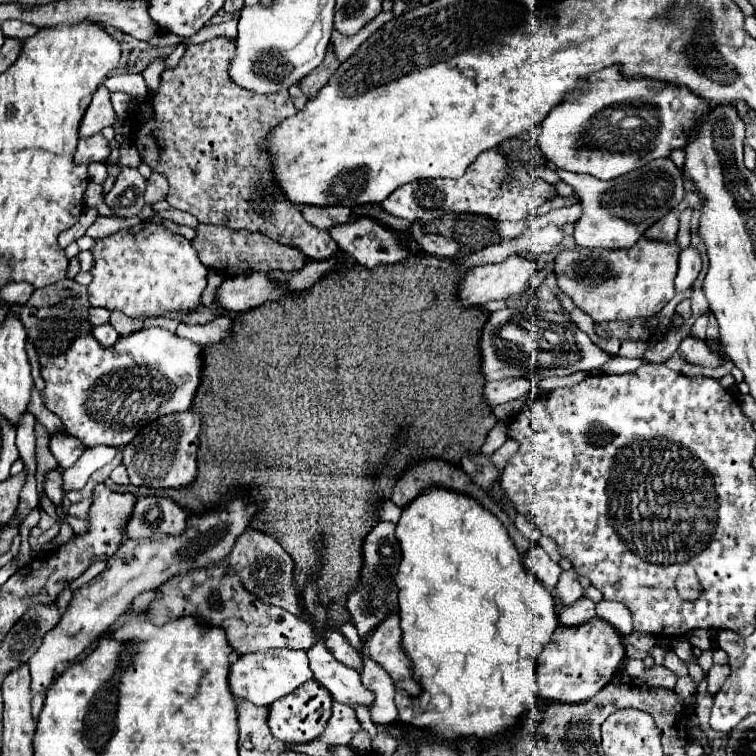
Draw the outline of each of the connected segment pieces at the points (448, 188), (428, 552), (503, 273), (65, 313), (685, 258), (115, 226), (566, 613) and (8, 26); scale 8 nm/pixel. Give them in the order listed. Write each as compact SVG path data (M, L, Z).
M491 148L479 154L479 158L467 168L467 172L461 178L415 180L411 184L397 188L389 198L381 202L381 206L391 216L405 218L411 222L421 220L423 224L443 218L443 214L447 212L453 212L453 214L469 212L469 214L485 216L489 220L503 222L503 220L523 220L545 200L551 200L555 196L557 192L553 184L533 178L523 164L507 158L505 154L499 154L497 148Z
M431 488L429 492L415 498L415 502L411 502L401 514L401 520L397 524L397 540L399 540L401 552L403 552L399 570L395 574L395 582L399 588L399 618L401 618L401 630L403 630L403 646L401 648L405 650L407 658L413 664L413 678L421 684L421 694L417 694L417 696L405 694L405 690L397 690L395 706L399 710L399 720L405 724L411 724L415 728L423 728L445 742L463 740L463 738L485 740L485 738L505 732L507 728L515 726L519 716L537 702L537 696L539 696L539 688L537 688L537 680L535 680L537 658L543 650L543 644L551 638L553 630L559 626L553 594L547 592L529 574L529 570L525 570L523 556L513 546L513 540L509 538L505 526L489 510L481 510L481 506L477 506L477 502L473 498L467 498L467 496L457 494L453 490Z
M509 256L501 264L467 270L457 290L457 294L461 294L461 306L479 306L489 300L505 300L509 294L525 290L533 276L533 268L533 260Z
M65 278L51 286L35 290L31 300L21 306L19 318L25 326L27 340L33 344L35 352L59 354L69 348L73 338L79 338L81 334L87 334L93 330L93 324L89 322L89 308L91 304L87 296L87 286L81 286L75 280Z
M687 246L679 254L679 272L675 278L675 290L677 292L687 290L695 282L699 272L701 272L701 254L693 246Z
M99 216L95 220L95 224L87 230L87 236L91 238L103 238L103 236L109 236L109 234L115 234L117 230L121 228L129 228L131 224L137 224L139 218L131 218L131 220L121 220L121 218L105 218L105 216Z
M579 598L571 608L559 608L559 622L563 626L581 626L595 618L595 604L589 598Z
M7 20L1 24L1 30L7 38L19 38L19 40L25 40L25 38L31 38L33 34L39 32L37 26L31 26L31 24L23 24L19 20Z

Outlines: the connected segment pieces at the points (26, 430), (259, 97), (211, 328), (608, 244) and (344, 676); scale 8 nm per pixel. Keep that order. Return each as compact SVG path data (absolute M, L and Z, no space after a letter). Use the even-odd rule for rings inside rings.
M25 414L23 420L21 420L21 424L17 426L17 440L15 440L17 450L19 450L19 454L21 454L21 460L29 466L29 468L27 468L29 472L35 472L35 470L37 470L35 460L33 460L35 456L31 456L31 454L35 454L33 424L35 424L35 416L33 416L33 414Z
M213 38L205 44L189 46L179 66L163 72L159 92L149 98L155 114L149 120L137 122L139 128L131 130L133 142L143 162L147 162L153 172L167 176L167 202L177 210L193 214L201 224L221 224L233 230L261 232L275 242L299 248L311 260L329 260L339 248L337 242L325 230L315 230L315 226L305 222L299 206L293 206L285 200L271 176L269 156L257 146L267 138L273 126L297 112L291 96L287 90L281 90L277 94L253 94L239 88L227 74L227 64L233 54L233 40L227 38Z
M221 316L205 326L191 326L191 324L179 324L177 326L177 334L183 338L189 338L201 346L207 344L217 344L221 340L225 340L227 336L231 336L233 332L233 320L231 316Z
M659 158L655 162L649 162L645 168L639 168L609 182L601 182L593 176L573 174L567 170L557 170L557 174L563 182L571 184L575 194L581 198L583 216L575 224L573 238L575 244L585 250L631 248L649 226L675 210L685 196L681 172L675 168L671 158Z
M317 638L317 644L307 652L307 656L311 662L313 680L325 686L333 700L351 708L373 706L373 692L361 684L357 670L351 670L345 664L337 662L321 638Z

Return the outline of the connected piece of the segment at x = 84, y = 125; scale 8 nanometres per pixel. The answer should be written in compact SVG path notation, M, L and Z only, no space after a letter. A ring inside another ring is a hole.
M101 84L93 94L93 100L87 108L87 114L83 116L79 136L85 138L85 136L91 136L91 134L97 134L103 128L111 126L115 122L115 118L117 116L115 116L115 110L111 106L111 92L107 90L107 86Z

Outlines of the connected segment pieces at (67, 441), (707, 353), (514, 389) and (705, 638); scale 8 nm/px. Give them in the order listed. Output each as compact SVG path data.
M53 434L51 436L51 452L59 462L59 468L69 468L85 452L85 446L79 444L79 440L75 440L69 434Z
M685 338L679 346L679 356L689 362L689 364L699 364L699 366L709 366L709 368L717 368L723 364L723 358L719 352L713 352L703 340L695 340L695 338Z
M505 378L497 382L487 382L483 386L483 398L485 402L495 404L505 404L509 400L515 400L527 392L533 390L533 384L527 378Z
M695 630L689 634L691 646L697 646L701 650L711 650L711 634L707 630Z

